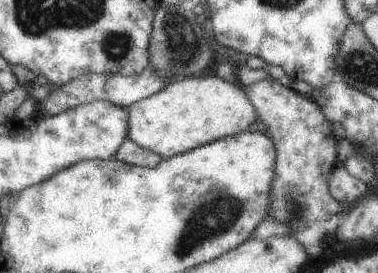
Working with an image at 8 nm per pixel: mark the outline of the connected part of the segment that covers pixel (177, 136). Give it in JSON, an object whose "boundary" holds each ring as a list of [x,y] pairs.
{"boundary":[[[199,74],[195,77],[170,80],[155,94],[130,104],[127,107],[126,139],[145,150],[155,152],[161,158],[171,158],[212,140],[243,132],[252,122],[258,122],[256,112],[238,84],[223,81],[217,75],[200,76]]]}

